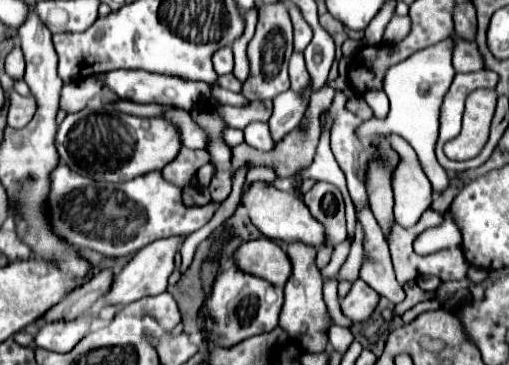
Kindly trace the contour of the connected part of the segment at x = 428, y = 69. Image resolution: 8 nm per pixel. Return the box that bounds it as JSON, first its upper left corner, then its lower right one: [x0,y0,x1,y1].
[359,38,455,198]

